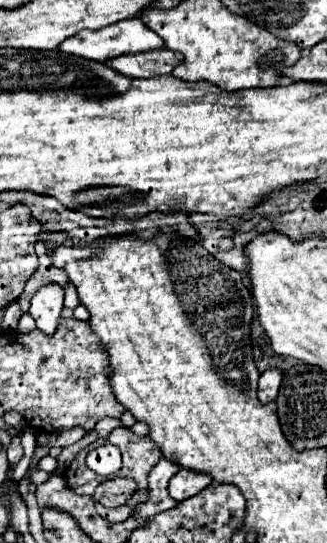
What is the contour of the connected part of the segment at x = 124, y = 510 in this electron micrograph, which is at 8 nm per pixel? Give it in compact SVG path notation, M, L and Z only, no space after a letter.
M128 499L126 505L120 505L120 507L104 507L104 505L96 503L96 511L100 513L100 517L104 517L104 519L108 519L108 521L114 521L114 523L126 521L126 519L130 517L132 507L134 507L134 503L132 503L130 499Z

